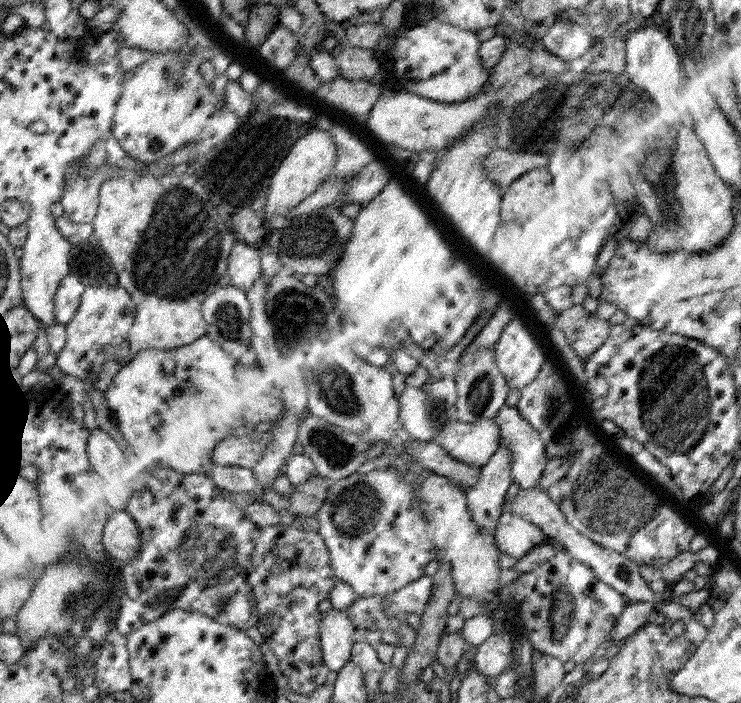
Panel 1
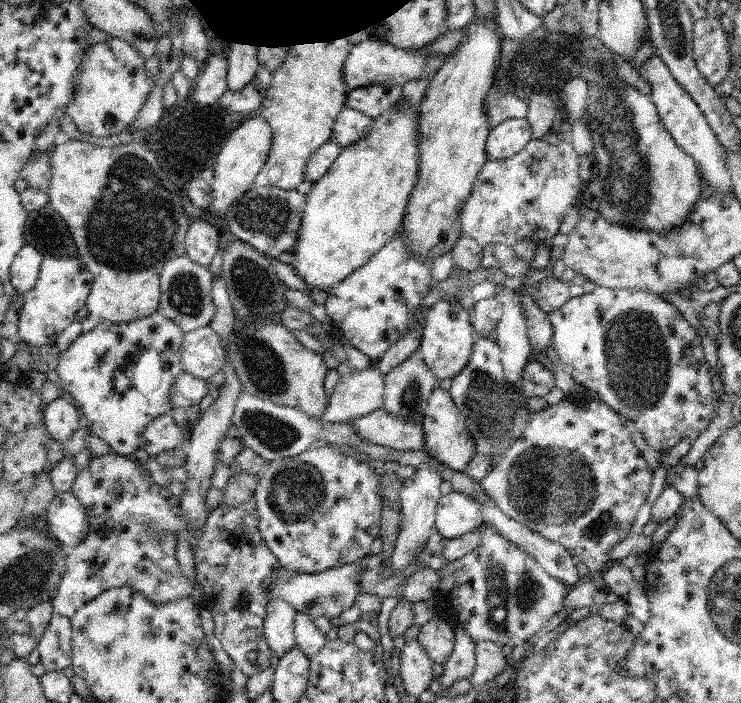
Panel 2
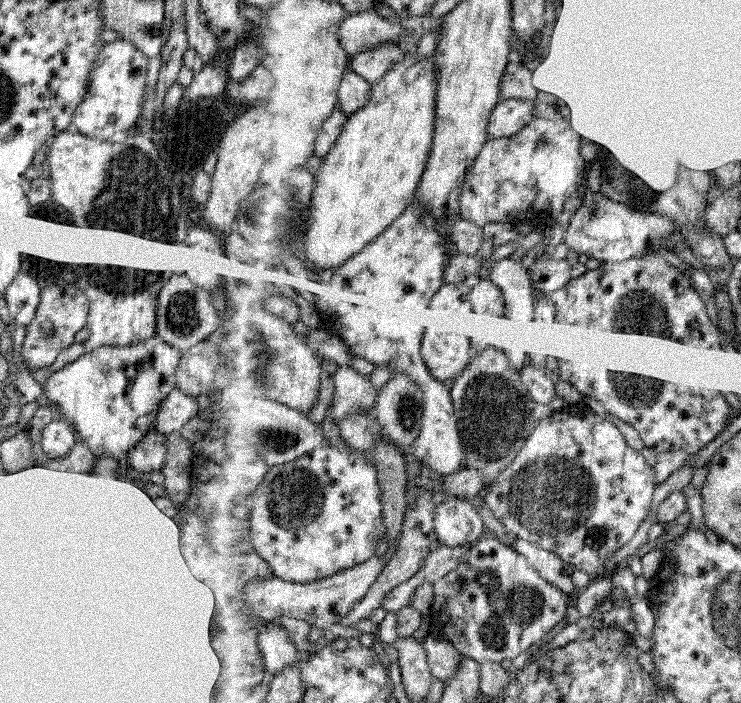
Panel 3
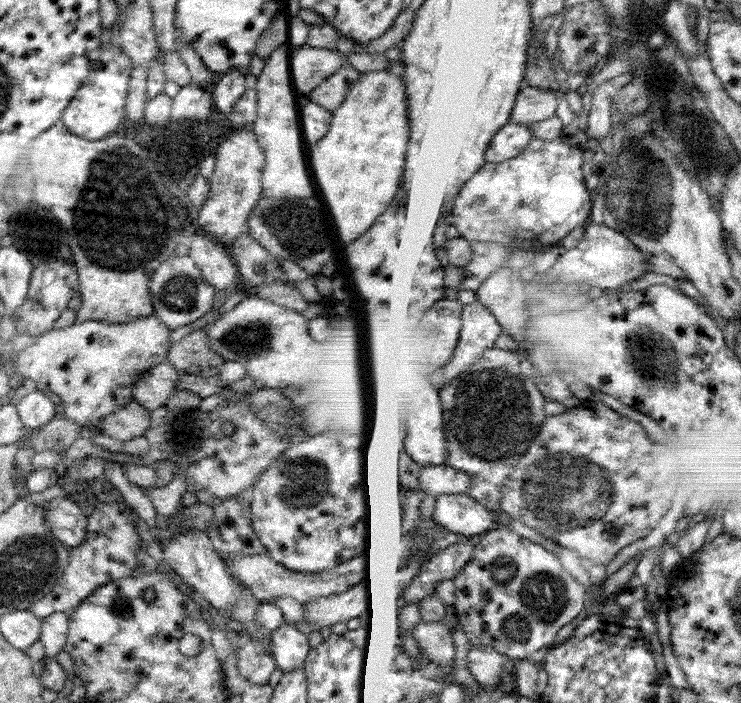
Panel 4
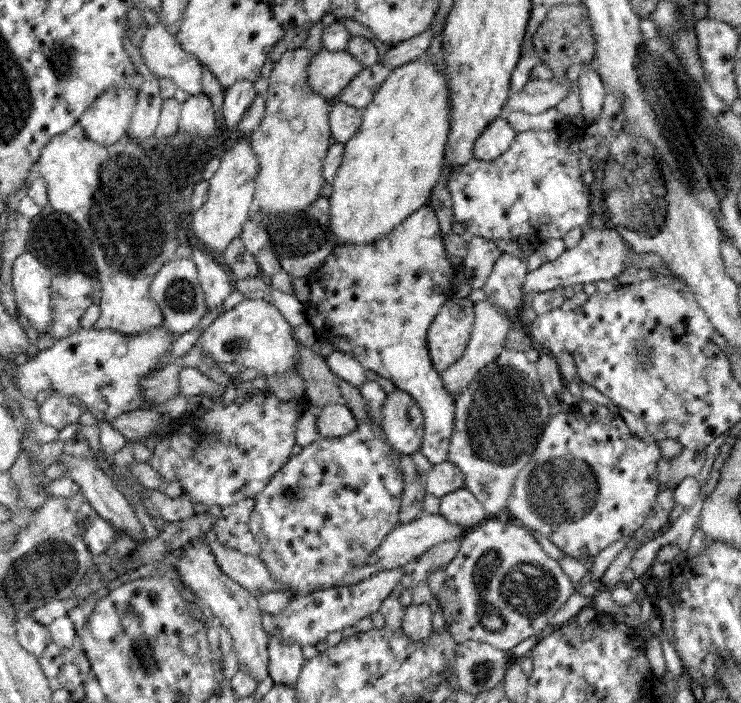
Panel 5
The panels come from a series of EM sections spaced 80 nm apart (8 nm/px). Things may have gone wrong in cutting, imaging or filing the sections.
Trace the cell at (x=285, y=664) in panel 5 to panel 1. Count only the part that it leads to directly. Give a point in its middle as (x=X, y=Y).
(x=337, y=636)

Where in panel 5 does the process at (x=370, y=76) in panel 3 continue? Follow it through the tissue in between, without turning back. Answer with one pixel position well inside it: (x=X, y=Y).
(x=360, y=94)

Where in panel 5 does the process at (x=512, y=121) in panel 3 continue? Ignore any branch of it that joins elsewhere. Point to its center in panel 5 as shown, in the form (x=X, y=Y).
(x=501, y=135)

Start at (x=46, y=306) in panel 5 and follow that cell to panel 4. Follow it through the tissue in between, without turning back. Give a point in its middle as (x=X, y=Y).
(x=13, y=273)

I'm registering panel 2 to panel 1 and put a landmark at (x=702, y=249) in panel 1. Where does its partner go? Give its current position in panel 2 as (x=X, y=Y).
(x=660, y=213)

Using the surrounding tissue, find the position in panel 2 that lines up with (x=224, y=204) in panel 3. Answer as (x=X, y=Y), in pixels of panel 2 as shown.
(x=222, y=209)

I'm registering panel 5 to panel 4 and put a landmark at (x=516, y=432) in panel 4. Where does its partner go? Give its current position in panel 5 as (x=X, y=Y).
(x=520, y=430)

